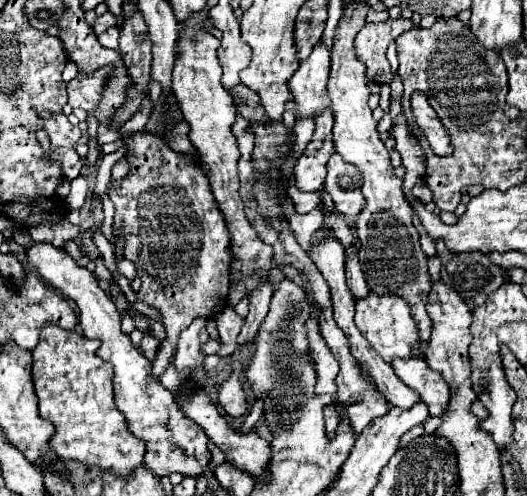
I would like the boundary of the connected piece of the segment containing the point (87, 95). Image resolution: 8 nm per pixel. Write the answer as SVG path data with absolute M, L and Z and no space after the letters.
M101 68L93 74L79 74L75 80L71 80L67 84L67 92L69 92L69 104L73 108L83 108L89 112L89 138L97 136L97 118L93 116L97 102L101 100L101 90L105 88L107 82L107 74L111 72L111 68Z

